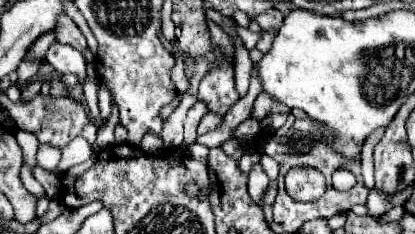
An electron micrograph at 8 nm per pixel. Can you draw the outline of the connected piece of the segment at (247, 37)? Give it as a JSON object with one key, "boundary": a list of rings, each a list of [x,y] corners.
{"boundary":[[[237,25],[237,28],[238,28],[238,34],[242,38],[242,41],[244,42],[244,45],[246,46],[246,48],[249,51],[255,48],[258,40],[263,34],[263,31],[259,33],[254,33],[250,31],[248,28],[244,28],[239,25]]]}

